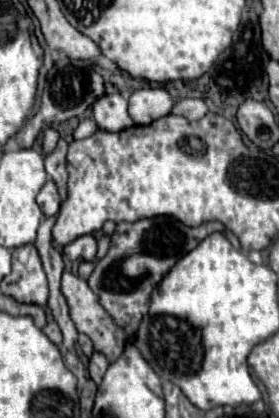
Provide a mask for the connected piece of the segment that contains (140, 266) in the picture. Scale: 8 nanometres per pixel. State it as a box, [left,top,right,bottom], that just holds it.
[88,216,222,336]

